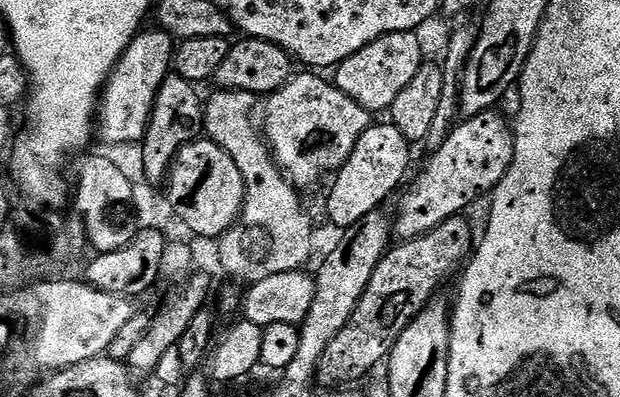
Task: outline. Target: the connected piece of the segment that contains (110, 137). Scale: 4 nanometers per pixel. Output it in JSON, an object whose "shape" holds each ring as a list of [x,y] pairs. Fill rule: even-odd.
{"shape":[[[159,28],[148,29],[141,29],[136,39],[129,44],[124,55],[116,62],[116,66],[108,78],[108,83],[100,91],[98,138],[101,138],[101,143],[110,145],[130,144],[131,142],[143,143],[144,134],[147,132],[150,124],[154,100],[174,66],[174,39],[165,30]]]}

